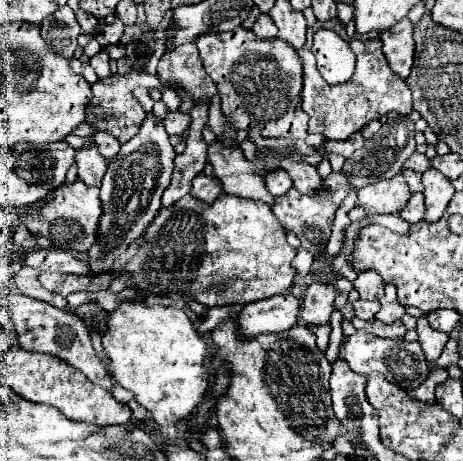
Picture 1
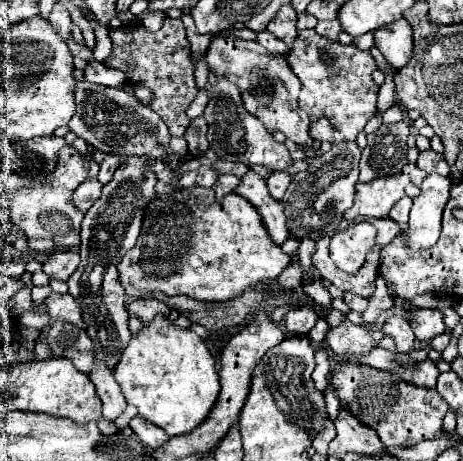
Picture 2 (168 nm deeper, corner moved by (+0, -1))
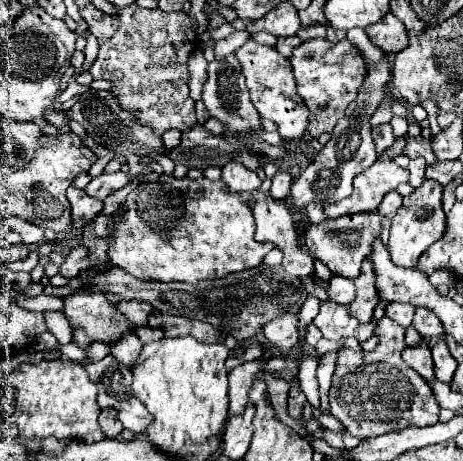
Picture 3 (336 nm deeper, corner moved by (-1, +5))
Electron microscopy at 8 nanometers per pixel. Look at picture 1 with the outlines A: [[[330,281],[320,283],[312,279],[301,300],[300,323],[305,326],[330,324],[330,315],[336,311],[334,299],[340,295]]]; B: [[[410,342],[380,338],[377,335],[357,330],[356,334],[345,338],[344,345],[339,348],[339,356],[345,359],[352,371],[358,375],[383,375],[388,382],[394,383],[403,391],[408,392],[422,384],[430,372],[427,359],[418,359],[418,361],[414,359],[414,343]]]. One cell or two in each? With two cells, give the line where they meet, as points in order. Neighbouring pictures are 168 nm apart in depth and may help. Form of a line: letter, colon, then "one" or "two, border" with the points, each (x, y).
A: one
B: one

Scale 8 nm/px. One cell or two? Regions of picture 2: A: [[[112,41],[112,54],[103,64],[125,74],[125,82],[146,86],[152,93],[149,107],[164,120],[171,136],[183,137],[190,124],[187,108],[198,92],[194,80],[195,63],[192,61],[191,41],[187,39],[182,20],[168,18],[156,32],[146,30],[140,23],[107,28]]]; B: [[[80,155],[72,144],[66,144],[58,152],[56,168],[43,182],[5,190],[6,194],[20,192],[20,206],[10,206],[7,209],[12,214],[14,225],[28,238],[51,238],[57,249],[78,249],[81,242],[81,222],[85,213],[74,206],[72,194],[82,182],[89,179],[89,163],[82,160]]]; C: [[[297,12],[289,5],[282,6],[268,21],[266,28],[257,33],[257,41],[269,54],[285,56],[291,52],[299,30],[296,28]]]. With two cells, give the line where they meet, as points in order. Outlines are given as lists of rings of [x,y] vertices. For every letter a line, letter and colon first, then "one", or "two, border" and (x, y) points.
A: one
B: one
C: two, border (265, 28), (270, 34), (275, 35), (290, 47)

